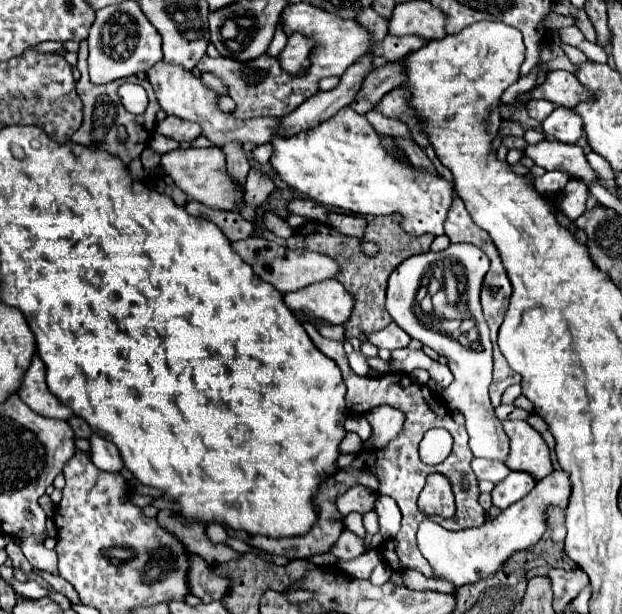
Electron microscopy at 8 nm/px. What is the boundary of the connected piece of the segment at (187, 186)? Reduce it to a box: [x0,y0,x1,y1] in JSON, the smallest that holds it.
[160,147,242,209]

